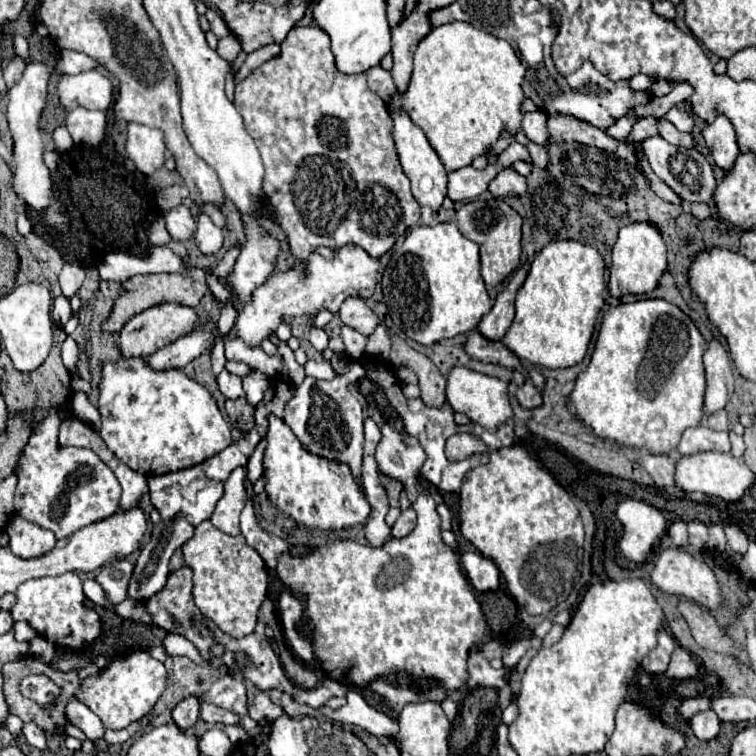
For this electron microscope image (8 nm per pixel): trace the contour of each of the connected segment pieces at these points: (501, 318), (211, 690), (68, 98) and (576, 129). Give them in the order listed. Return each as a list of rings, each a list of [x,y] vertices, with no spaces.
[[[524,261],[522,267],[514,271],[506,289],[502,293],[498,293],[492,311],[482,317],[478,331],[486,339],[500,341],[506,335],[506,331],[508,331],[508,327],[512,325],[512,319],[514,319],[514,297],[516,297],[518,289],[524,285],[524,281],[528,277],[528,269],[530,269],[530,261]]]
[[[232,675],[220,677],[216,683],[208,687],[208,691],[200,697],[202,703],[212,703],[242,715],[242,727],[246,727],[248,735],[256,733],[256,723],[246,715],[246,689],[244,683]]]
[[[90,69],[78,75],[62,75],[58,81],[58,97],[66,109],[86,107],[106,111],[112,105],[112,81],[100,71]]]
[[[554,113],[554,115],[548,115],[546,127],[548,127],[548,145],[578,141],[584,145],[594,145],[598,149],[616,153],[628,163],[636,163],[634,151],[624,141],[616,141],[604,135],[600,129],[592,127],[586,121],[578,121],[576,117],[566,117],[564,113]]]

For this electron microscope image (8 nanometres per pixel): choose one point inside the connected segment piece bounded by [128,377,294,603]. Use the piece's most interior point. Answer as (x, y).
(185, 498)

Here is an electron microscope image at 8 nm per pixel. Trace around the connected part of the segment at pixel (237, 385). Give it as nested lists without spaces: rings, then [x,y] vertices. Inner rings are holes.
[[[226,369],[216,377],[216,383],[218,383],[218,389],[228,397],[228,399],[238,399],[244,395],[244,389],[242,389],[242,379],[234,373],[228,373]]]

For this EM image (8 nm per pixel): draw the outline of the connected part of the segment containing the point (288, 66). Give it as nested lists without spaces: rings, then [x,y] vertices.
[[[316,25],[294,27],[294,29],[290,29],[288,37],[282,41],[280,47],[282,47],[282,53],[278,57],[274,57],[268,63],[260,65],[242,83],[236,85],[234,105],[236,105],[238,113],[244,119],[246,131],[250,133],[250,137],[254,139],[258,151],[262,155],[262,163],[264,163],[264,169],[266,169],[262,191],[264,191],[264,197],[268,199],[268,203],[274,209],[276,225],[286,235],[286,241],[288,241],[288,247],[290,247],[290,255],[294,257],[294,265],[306,263],[306,257],[310,257],[310,253],[314,253],[318,247],[342,249],[342,245],[358,245],[366,253],[370,253],[370,257],[378,259],[388,249],[392,249],[392,245],[396,243],[396,233],[404,235],[406,229],[414,227],[418,223],[418,219],[420,219],[420,217],[412,217],[410,181],[402,173],[402,167],[400,167],[400,161],[398,161],[398,151],[396,151],[396,145],[394,145],[394,139],[392,139],[394,121],[390,117],[390,111],[388,111],[386,103],[366,85],[366,77],[362,73],[360,75],[344,75],[344,73],[340,73],[334,67],[334,55],[330,51],[330,37],[320,27],[316,27]]]

